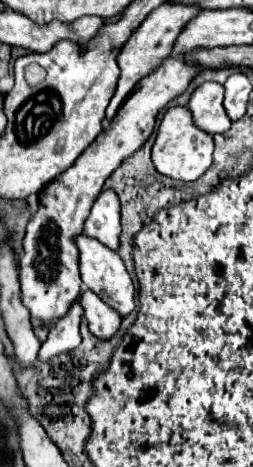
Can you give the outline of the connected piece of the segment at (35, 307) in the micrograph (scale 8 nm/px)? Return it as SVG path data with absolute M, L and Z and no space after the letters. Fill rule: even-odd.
M168 56L166 60L162 60L156 70L152 70L138 82L134 92L118 108L110 126L104 128L100 136L90 144L90 148L76 158L76 164L72 164L72 168L52 180L52 184L48 184L48 188L38 194L40 206L26 226L24 252L20 256L22 304L30 310L32 320L38 324L52 324L62 316L56 324L52 324L50 334L42 344L38 354L40 360L50 360L56 354L66 354L80 344L78 328L84 308L80 304L80 298L76 298L82 290L82 280L78 272L78 248L74 238L82 234L82 224L88 218L96 196L102 192L106 178L118 168L118 164L122 164L122 160L126 160L148 140L154 130L156 114L170 100L180 96L202 70L206 68L176 56ZM66 308L70 310L66 312Z

